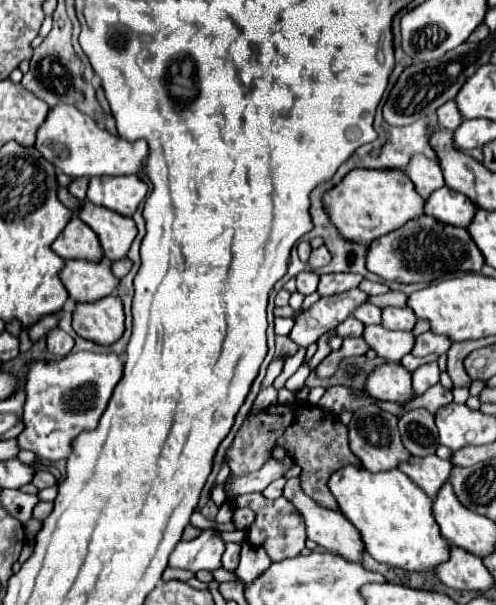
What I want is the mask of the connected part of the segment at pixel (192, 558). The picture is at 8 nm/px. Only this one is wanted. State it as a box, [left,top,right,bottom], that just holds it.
[169,529,225,571]

